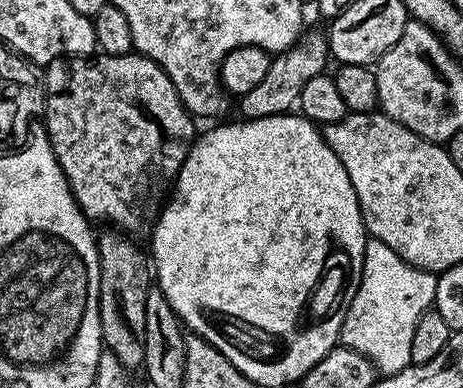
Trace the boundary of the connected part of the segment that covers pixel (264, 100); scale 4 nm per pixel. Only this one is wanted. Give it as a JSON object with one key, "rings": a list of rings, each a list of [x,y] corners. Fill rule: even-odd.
{"rings":[[[324,33],[309,34],[298,38],[290,50],[276,55],[270,61],[267,76],[263,76],[262,82],[251,88],[251,92],[240,95],[242,119],[262,118],[263,116],[275,116],[276,114],[290,113],[297,106],[299,96],[303,88],[313,77],[326,73],[325,65],[331,62],[329,52],[329,40]]]}

